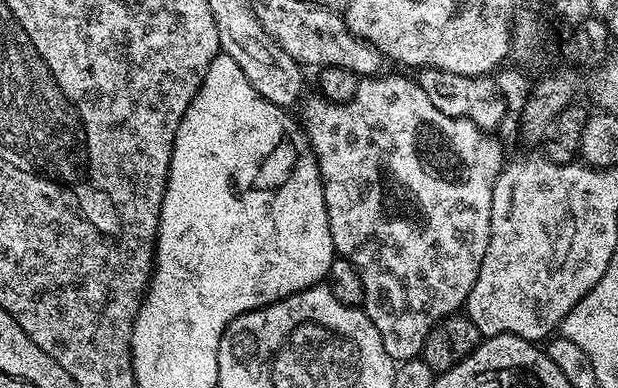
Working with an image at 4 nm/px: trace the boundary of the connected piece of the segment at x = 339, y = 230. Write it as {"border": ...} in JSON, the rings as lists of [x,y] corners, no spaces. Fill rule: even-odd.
{"border":[[[379,74],[376,76],[367,76],[359,79],[356,86],[356,94],[346,104],[333,104],[331,100],[323,100],[321,95],[314,94],[310,100],[310,109],[306,112],[306,120],[304,119],[304,128],[306,139],[310,142],[310,149],[314,151],[314,157],[318,160],[318,169],[320,170],[320,178],[322,179],[322,189],[324,190],[324,202],[328,210],[328,226],[332,234],[332,242],[334,243],[334,251],[339,257],[348,262],[352,262],[352,266],[356,266],[356,270],[360,270],[360,279],[364,281],[364,298],[366,303],[364,311],[366,317],[373,322],[376,330],[380,330],[381,341],[384,342],[384,349],[388,350],[388,354],[395,362],[404,360],[413,360],[421,353],[424,346],[424,338],[428,338],[428,330],[432,330],[432,326],[443,316],[449,316],[457,313],[459,309],[465,305],[466,296],[472,290],[472,286],[476,282],[476,274],[480,274],[480,266],[484,262],[484,250],[488,250],[488,238],[490,237],[490,219],[492,218],[492,190],[496,178],[502,173],[502,165],[504,163],[504,155],[502,156],[502,144],[497,140],[496,135],[491,134],[489,131],[482,129],[478,125],[474,125],[470,120],[464,117],[449,117],[441,110],[436,110],[432,106],[431,99],[424,90],[418,85],[417,79],[406,76],[386,76],[387,74]]]}

